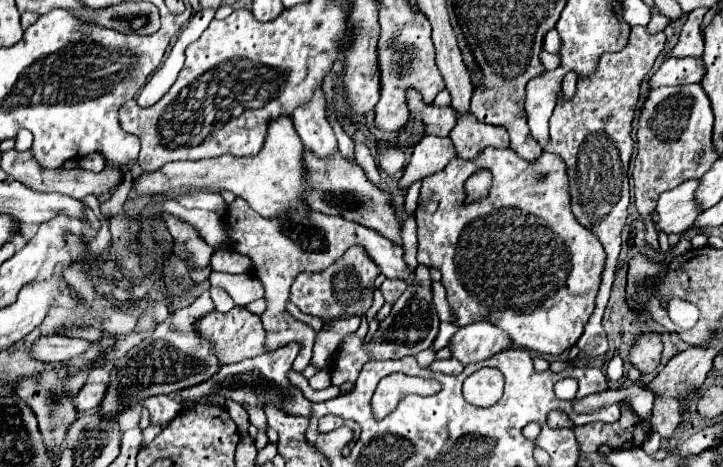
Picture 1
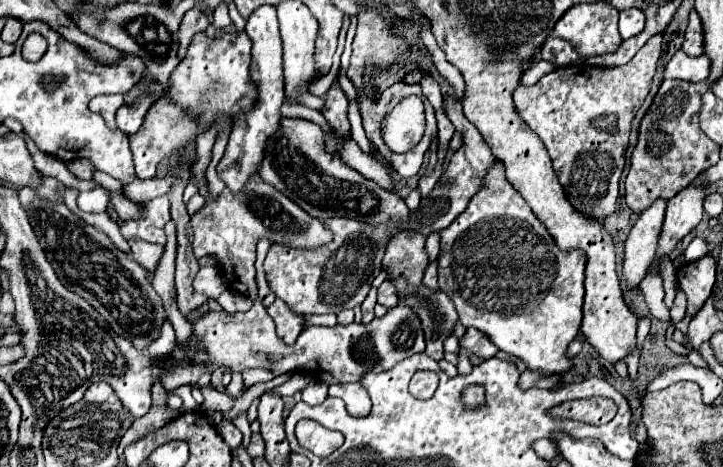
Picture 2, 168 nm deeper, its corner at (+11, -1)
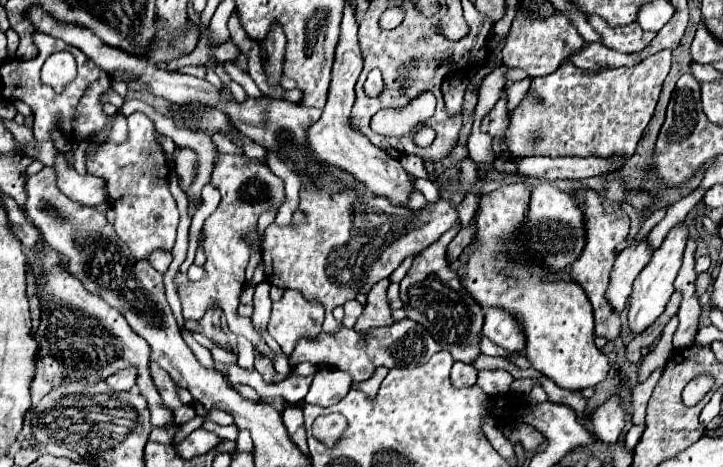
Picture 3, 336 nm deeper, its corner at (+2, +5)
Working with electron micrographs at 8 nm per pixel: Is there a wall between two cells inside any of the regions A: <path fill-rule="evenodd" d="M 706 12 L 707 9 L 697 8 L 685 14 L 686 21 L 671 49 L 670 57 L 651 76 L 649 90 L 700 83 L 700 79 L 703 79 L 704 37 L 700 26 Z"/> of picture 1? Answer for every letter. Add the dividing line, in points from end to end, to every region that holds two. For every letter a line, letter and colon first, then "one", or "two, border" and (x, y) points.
A: two, border (670, 57), (686, 56), (701, 57)

